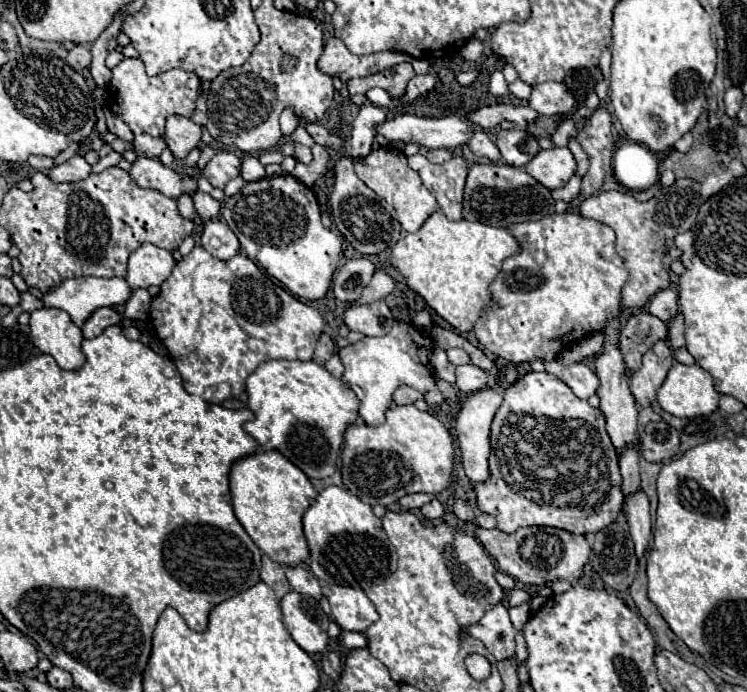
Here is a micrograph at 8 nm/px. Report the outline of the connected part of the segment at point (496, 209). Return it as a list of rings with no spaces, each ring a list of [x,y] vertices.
[[[471,165],[465,183],[463,217],[469,221],[481,221],[493,227],[507,227],[521,221],[533,221],[547,217],[555,211],[555,199],[551,191],[535,181],[525,169],[499,169],[497,165]]]

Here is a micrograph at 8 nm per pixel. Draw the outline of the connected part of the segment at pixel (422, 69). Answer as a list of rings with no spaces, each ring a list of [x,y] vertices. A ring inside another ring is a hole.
[[[331,37],[325,45],[323,55],[319,57],[319,69],[331,77],[339,77],[341,81],[353,79],[353,77],[365,77],[379,71],[385,71],[393,65],[409,62],[414,66],[417,75],[426,74],[430,68],[427,59],[415,59],[407,53],[397,51],[381,51],[371,55],[355,55],[351,53],[343,41]]]

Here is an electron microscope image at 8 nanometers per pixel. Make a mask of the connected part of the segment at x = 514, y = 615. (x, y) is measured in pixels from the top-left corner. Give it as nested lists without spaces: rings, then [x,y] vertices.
[[[531,594],[525,605],[519,605],[519,607],[511,607],[511,609],[509,609],[509,615],[511,615],[511,623],[513,623],[513,627],[515,627],[517,631],[521,631],[523,623],[529,619],[529,605],[527,605],[527,603],[531,603],[534,599],[534,596],[536,596],[536,594]]]

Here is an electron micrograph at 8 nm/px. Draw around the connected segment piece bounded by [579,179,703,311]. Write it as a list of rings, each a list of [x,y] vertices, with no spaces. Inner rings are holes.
[[[677,179],[673,187],[665,189],[661,187],[659,193],[645,201],[639,203],[633,195],[619,193],[619,191],[605,191],[595,197],[585,199],[579,205],[579,215],[585,219],[595,219],[605,225],[609,225],[615,235],[615,249],[619,257],[623,259],[625,269],[629,271],[629,279],[621,289],[621,301],[619,301],[619,311],[625,309],[643,309],[645,303],[661,289],[667,289],[671,285],[669,281],[669,271],[663,265],[663,249],[671,243],[671,239],[679,231],[687,231],[701,207],[703,199],[699,195],[699,183],[691,179]]]

